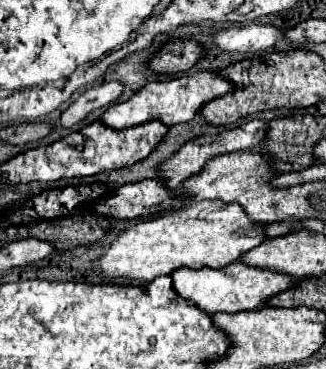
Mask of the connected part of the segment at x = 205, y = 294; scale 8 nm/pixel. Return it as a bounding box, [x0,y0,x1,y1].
[172,261,298,315]

